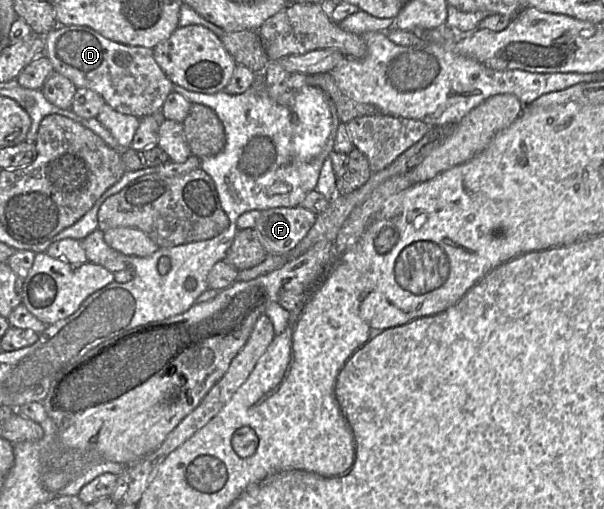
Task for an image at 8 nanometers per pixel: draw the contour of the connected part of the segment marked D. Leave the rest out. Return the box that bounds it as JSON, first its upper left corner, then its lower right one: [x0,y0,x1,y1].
[44,26,173,117]

